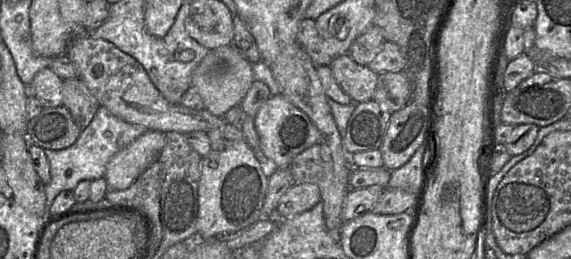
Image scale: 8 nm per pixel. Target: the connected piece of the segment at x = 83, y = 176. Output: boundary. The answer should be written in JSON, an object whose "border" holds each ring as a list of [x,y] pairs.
{"border":[[[101,106],[72,146],[61,150],[44,149],[51,175],[50,182],[45,185],[47,206],[50,207],[62,191],[73,191],[80,181],[103,178],[110,159],[146,131],[147,128],[121,120]]]}

